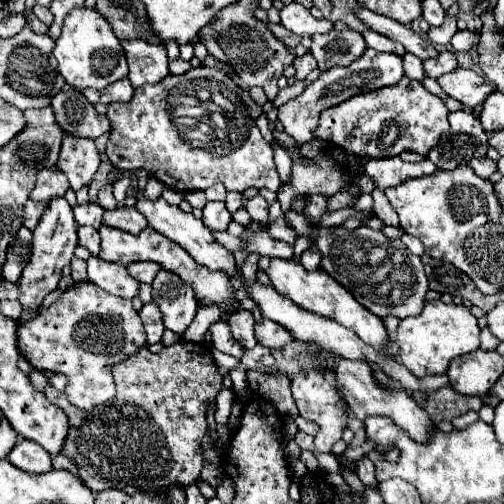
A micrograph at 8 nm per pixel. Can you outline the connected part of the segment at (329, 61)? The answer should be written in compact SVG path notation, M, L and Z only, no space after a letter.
M331 30L327 34L313 36L311 54L317 60L317 68L321 72L333 66L349 66L365 52L367 44L363 36L355 30Z

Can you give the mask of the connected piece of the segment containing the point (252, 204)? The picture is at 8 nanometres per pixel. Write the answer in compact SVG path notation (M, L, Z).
M253 196L251 200L249 200L249 204L247 204L247 212L251 214L251 218L253 220L257 220L257 222L267 222L267 210L269 210L269 204L267 204L267 200L263 198L263 196Z

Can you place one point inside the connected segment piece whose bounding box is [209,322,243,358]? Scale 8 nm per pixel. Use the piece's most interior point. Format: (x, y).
(222, 340)

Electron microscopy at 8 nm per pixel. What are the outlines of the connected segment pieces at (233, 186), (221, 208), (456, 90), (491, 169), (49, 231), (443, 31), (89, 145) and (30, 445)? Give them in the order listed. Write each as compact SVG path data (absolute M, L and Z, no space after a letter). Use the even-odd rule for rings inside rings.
M205 66L191 68L183 76L169 74L159 84L137 88L133 100L127 104L109 104L107 118L111 120L111 136L107 156L113 166L125 170L145 168L161 184L183 194L207 190L217 182L233 192L247 188L269 188L277 192L281 180L273 162L273 148L255 124L261 114L261 106L251 100L249 92L235 86L221 70L209 70ZM181 98L199 100L207 110L205 124L209 130L199 130L201 118L191 126L179 120L187 116Z
M207 202L203 208L203 222L209 230L225 230L231 222L231 214L227 212L223 202Z
M455 68L453 72L439 76L437 82L447 96L467 104L469 108L483 104L487 96L495 92L491 82L487 82L483 76L475 74L473 70L465 70L465 68Z
M485 156L483 158L473 158L469 164L477 172L477 176L481 176L481 178L491 178L491 174L497 172L497 164L493 160L485 158Z
M53 198L37 228L33 230L33 250L31 250L31 260L25 266L21 274L21 286L19 286L19 302L23 308L35 308L43 302L43 298L53 292L61 280L61 270L69 260L73 258L73 250L77 248L77 226L73 220L73 210L67 204L65 198Z
M445 18L445 22L437 28L431 28L427 32L427 40L431 44L449 44L449 40L453 38L453 34L457 32L457 24L455 18Z
M63 132L61 152L55 166L67 176L75 192L91 182L93 174L99 170L99 164L101 164L101 158L99 158L95 140L69 136L67 132Z
M21 438L13 446L13 450L9 452L7 458L11 460L11 464L15 464L17 468L21 468L25 472L43 474L43 472L51 470L49 454L37 442L31 442L31 440L25 440L25 438Z

